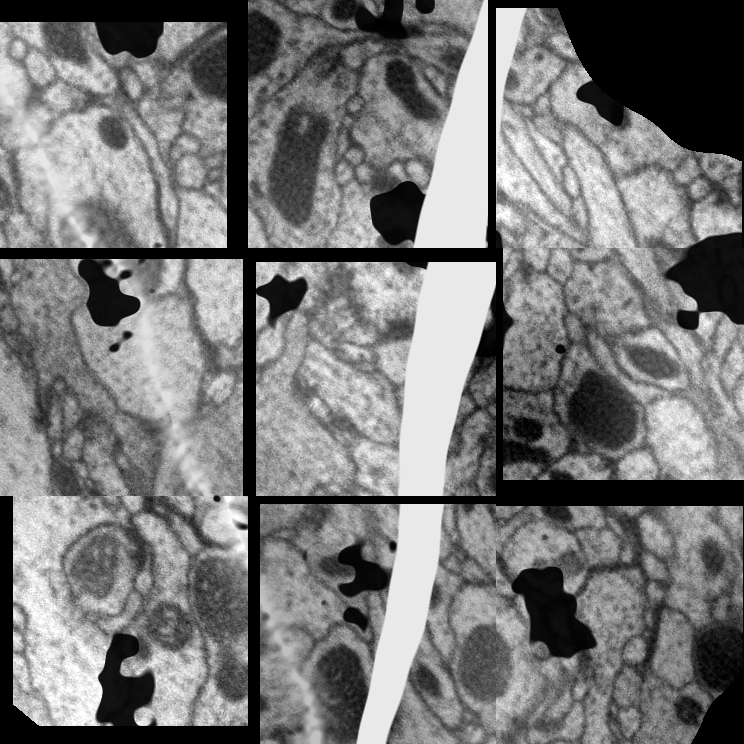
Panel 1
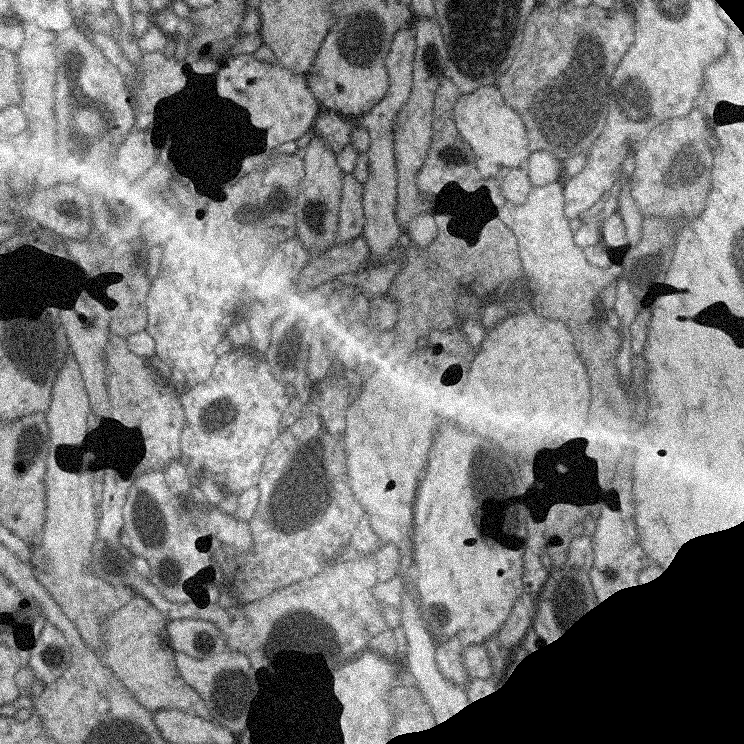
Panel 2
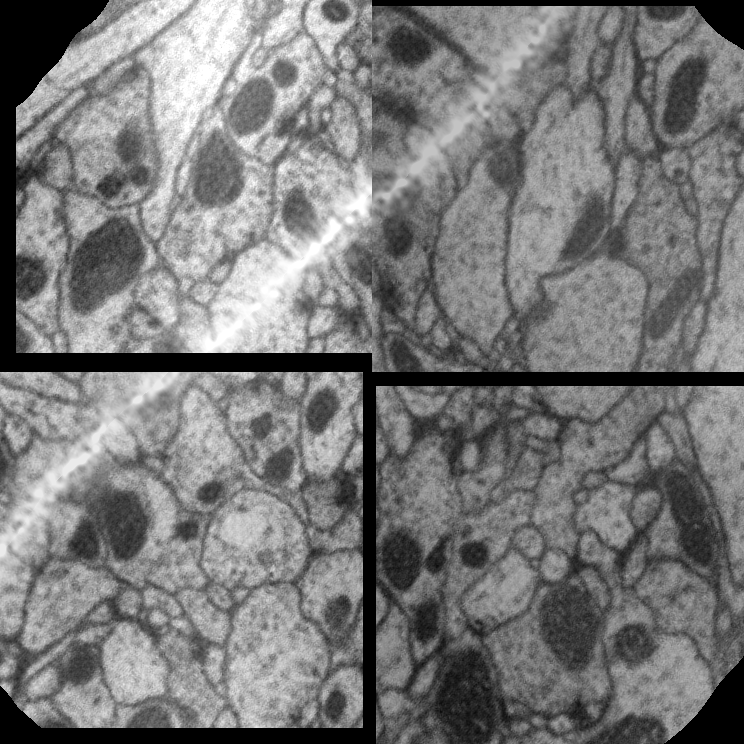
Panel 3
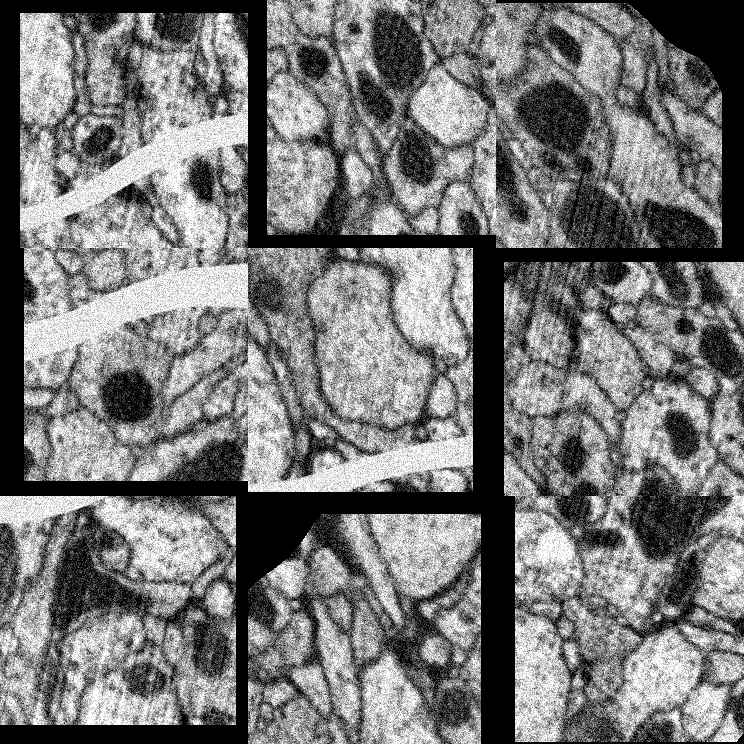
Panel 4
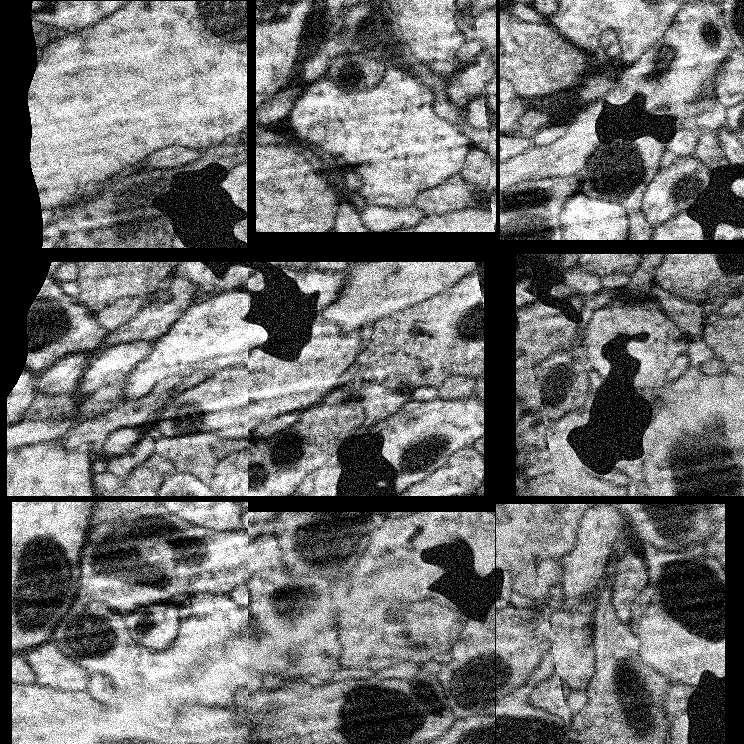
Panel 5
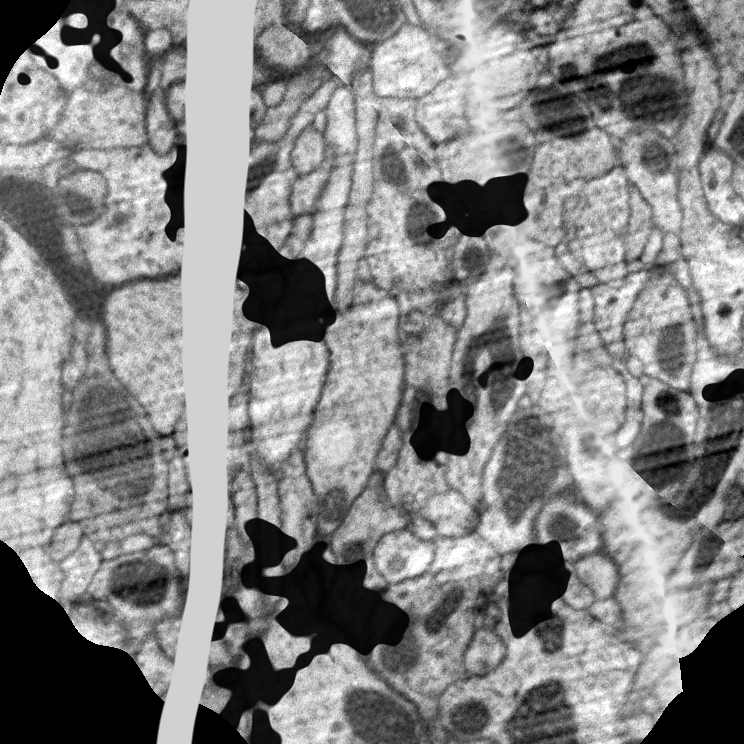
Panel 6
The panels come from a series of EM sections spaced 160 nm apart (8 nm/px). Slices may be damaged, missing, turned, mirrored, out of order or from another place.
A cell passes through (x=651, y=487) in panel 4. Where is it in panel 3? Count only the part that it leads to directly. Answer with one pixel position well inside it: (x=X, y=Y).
(x=357, y=262)

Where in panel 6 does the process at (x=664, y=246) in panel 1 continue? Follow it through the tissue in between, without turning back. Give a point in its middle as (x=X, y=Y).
(x=660, y=330)

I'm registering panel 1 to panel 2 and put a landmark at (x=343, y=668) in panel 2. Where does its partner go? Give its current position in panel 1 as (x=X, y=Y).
(x=182, y=59)

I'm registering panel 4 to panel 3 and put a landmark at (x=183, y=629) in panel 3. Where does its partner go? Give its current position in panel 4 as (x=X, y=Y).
(x=611, y=631)

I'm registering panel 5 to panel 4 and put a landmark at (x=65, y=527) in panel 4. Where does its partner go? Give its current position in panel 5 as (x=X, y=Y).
(x=311, y=67)

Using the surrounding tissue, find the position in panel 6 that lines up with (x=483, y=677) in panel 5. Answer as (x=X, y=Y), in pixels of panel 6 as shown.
(x=672, y=350)

